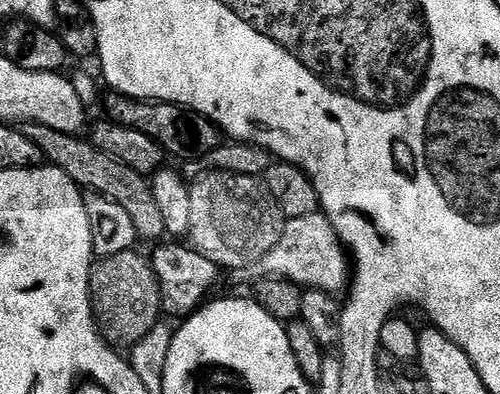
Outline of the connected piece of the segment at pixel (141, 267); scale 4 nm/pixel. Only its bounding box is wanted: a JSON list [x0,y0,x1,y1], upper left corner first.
[89,249,163,349]

